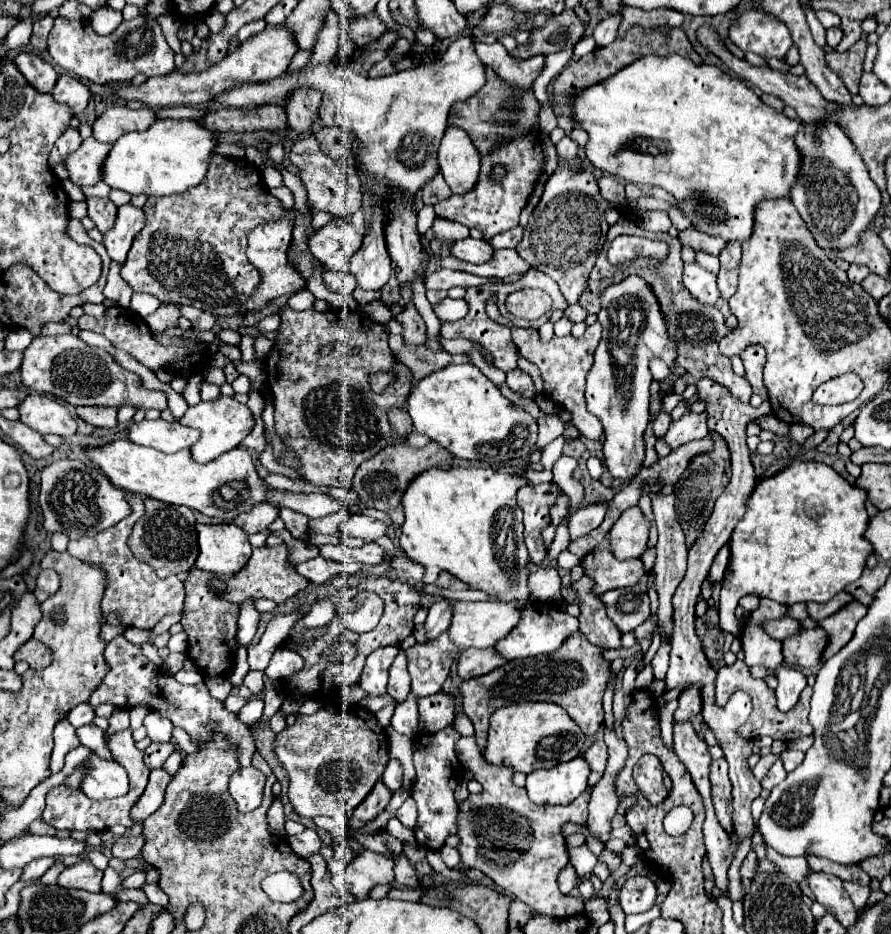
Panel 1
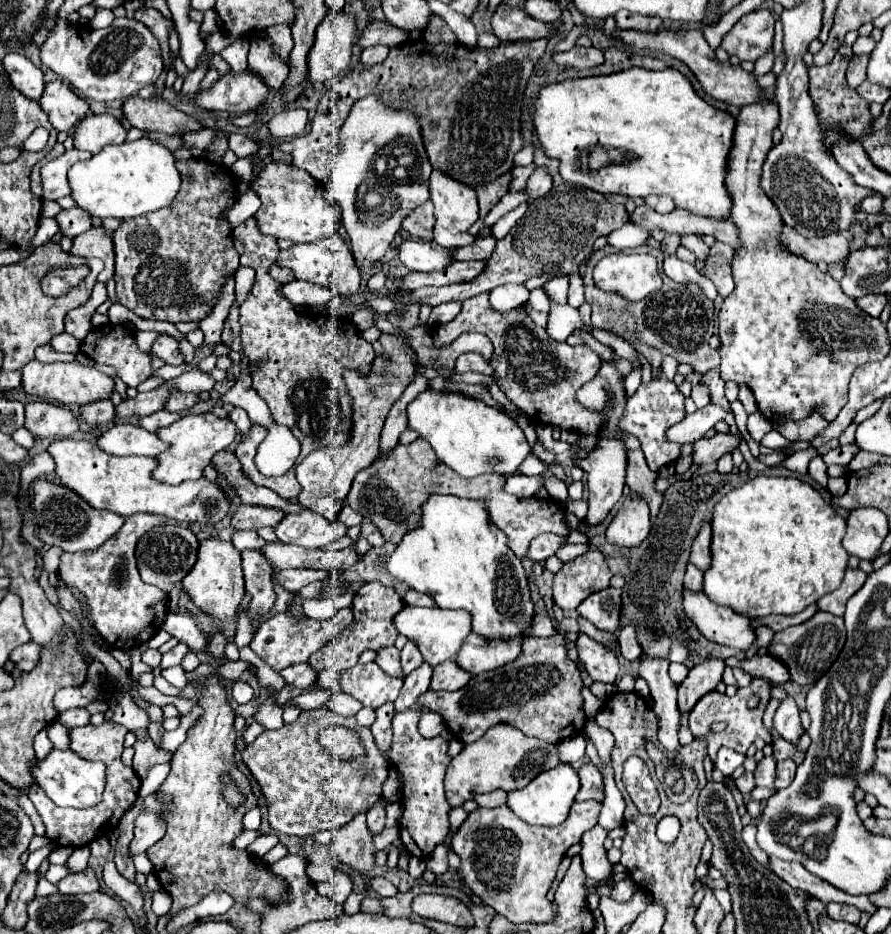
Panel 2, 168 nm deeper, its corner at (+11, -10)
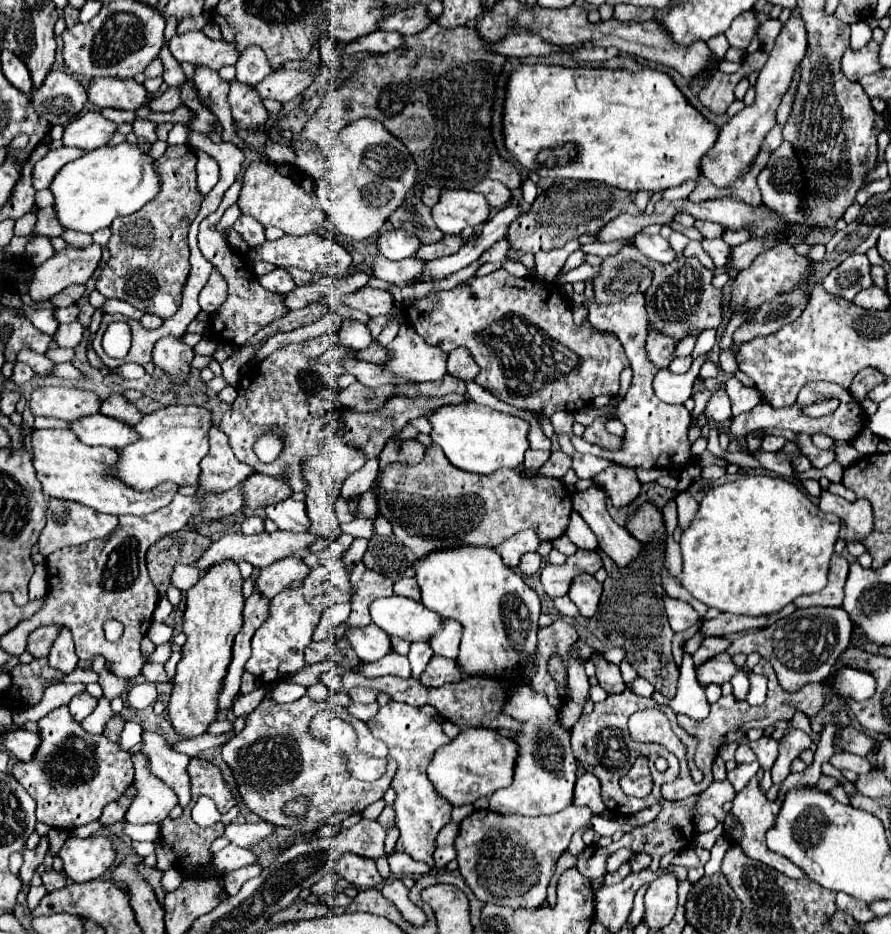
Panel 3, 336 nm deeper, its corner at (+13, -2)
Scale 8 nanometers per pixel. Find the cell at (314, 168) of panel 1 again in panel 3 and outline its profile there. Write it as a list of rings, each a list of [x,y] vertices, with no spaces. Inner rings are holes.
[[[263,160],[251,162],[251,166],[243,174],[243,190],[237,204],[243,214],[253,216],[265,228],[277,226],[285,234],[293,236],[317,232],[325,222],[325,214],[317,208],[313,178],[291,164],[271,164]]]

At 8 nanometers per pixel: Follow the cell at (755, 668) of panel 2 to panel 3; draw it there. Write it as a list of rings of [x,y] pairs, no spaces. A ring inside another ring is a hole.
[[[717,654],[715,658],[707,660],[703,666],[697,668],[697,680],[701,686],[707,686],[709,682],[725,684],[729,682],[737,672],[743,672],[743,666],[737,666],[731,658],[731,654]]]

